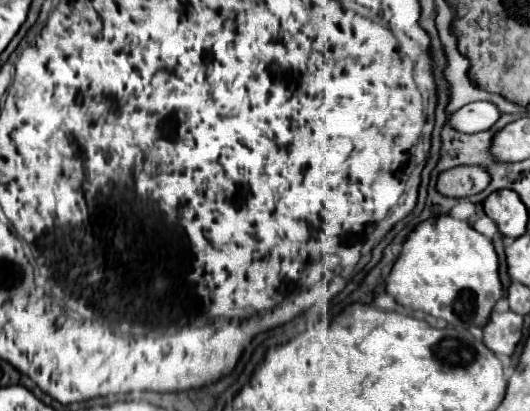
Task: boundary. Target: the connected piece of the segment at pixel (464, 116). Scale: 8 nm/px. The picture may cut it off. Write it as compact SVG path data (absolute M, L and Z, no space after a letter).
M476 101L472 105L458 109L450 117L450 125L462 133L480 133L480 131L488 131L500 119L500 115L502 113L494 103Z

